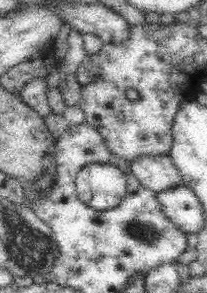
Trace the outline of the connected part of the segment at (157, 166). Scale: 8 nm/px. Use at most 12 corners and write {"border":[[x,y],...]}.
{"border":[[168,155],[128,161],[140,184],[155,193],[182,184]]}

